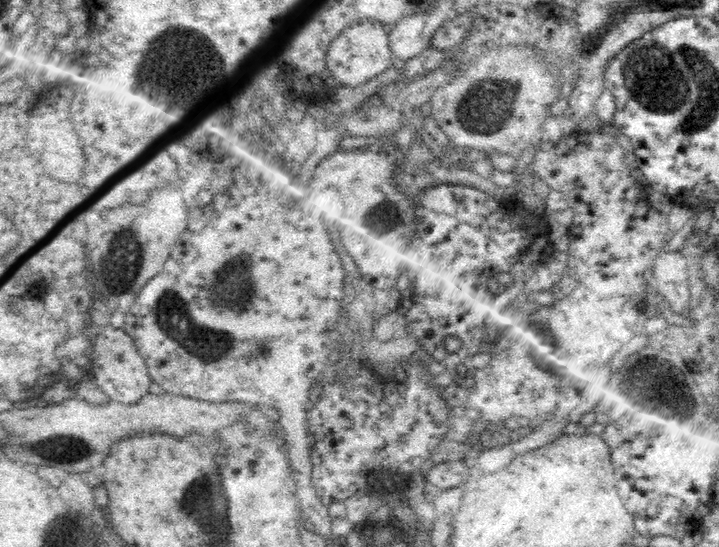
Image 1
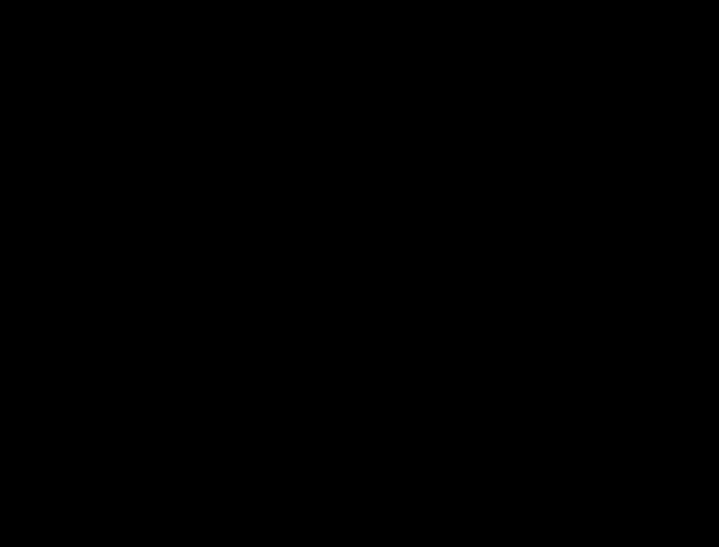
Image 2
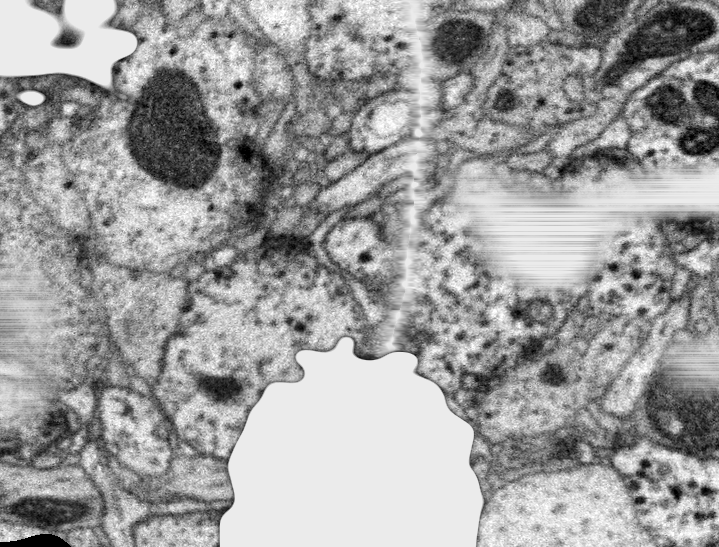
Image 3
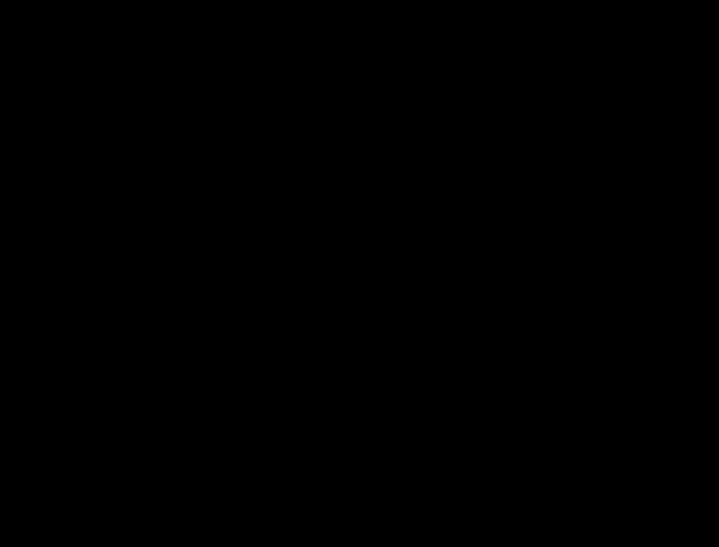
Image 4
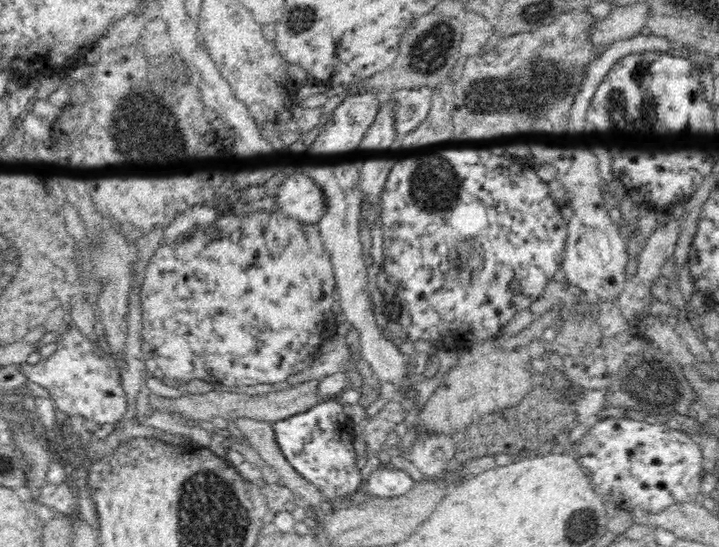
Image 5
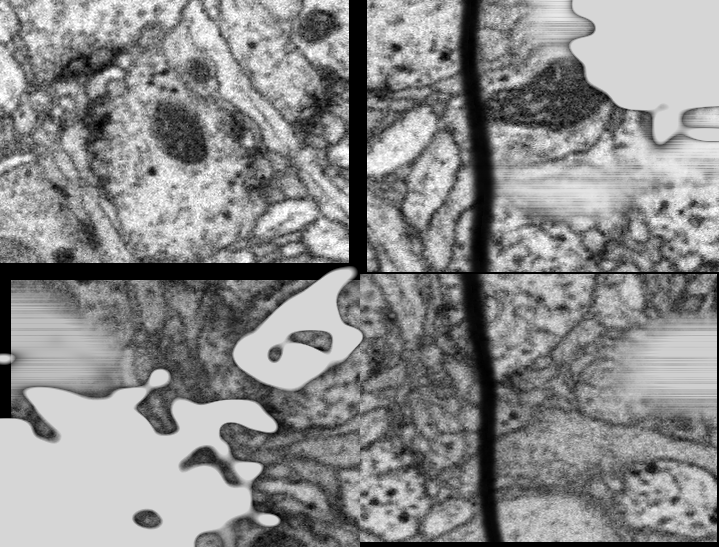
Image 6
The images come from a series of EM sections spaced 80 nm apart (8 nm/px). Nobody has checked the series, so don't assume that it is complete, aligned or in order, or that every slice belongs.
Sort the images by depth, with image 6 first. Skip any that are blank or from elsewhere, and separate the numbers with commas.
6, 5, 3, 1

